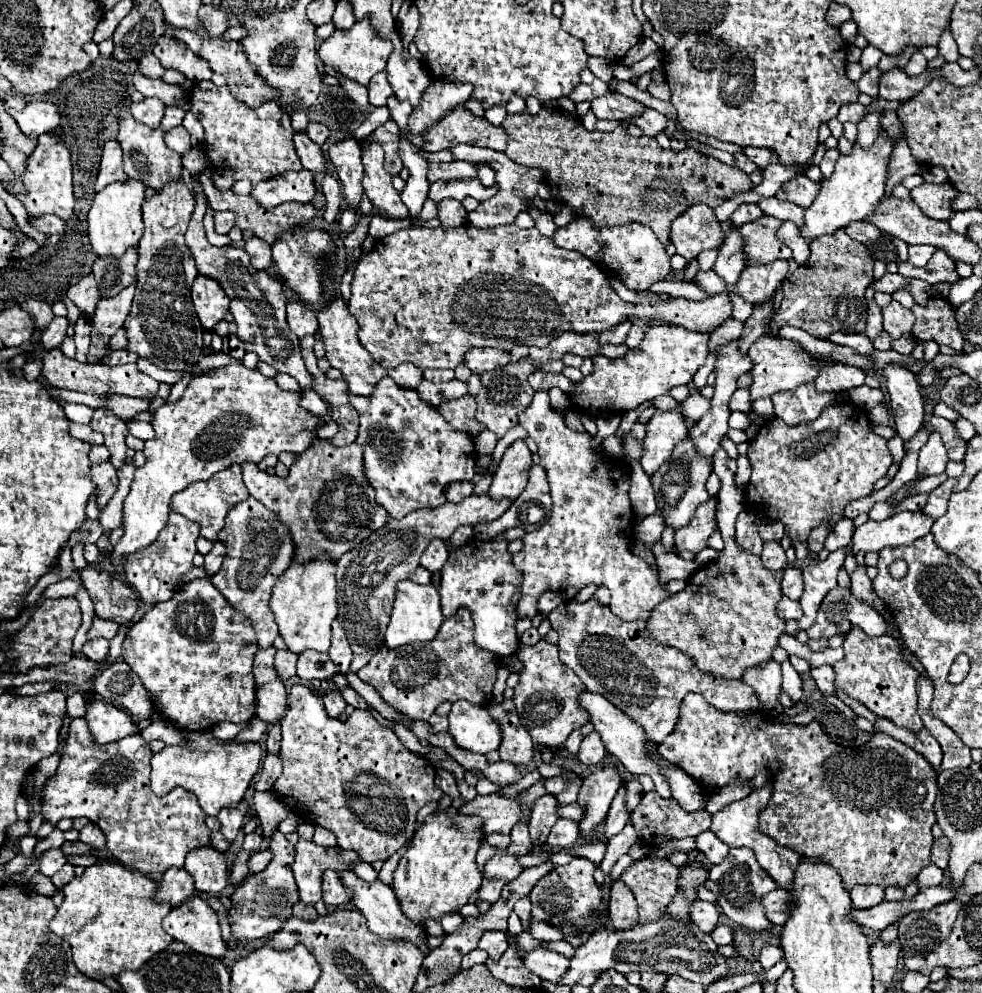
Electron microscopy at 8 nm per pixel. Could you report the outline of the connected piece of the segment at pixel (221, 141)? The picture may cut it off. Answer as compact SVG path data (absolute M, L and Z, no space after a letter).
M203 80L203 82L193 84L191 94L189 94L189 106L205 130L203 152L213 170L229 170L235 176L235 180L249 180L255 186L267 178L277 178L279 174L283 174L287 170L303 168L299 162L299 156L295 154L295 146L291 140L293 138L291 118L287 118L287 114L283 114L281 106L277 102L265 102L259 108L243 106L231 94L229 86L215 86L211 80Z

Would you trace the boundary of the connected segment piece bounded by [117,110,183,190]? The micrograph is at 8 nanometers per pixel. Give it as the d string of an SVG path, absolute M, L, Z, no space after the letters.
M125 110L119 114L119 120L121 120L121 126L119 126L117 140L123 148L123 164L131 180L141 180L145 186L153 190L161 190L165 184L181 180L181 172L183 172L181 156L165 144L165 132L161 128L155 128L155 130L147 128L145 124L135 122L133 116Z

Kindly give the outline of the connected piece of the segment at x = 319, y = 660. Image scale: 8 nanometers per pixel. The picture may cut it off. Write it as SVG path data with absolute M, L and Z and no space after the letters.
M305 650L303 654L299 654L297 660L297 676L301 680L323 680L323 678L331 678L333 674L337 674L339 670L335 668L335 664L331 662L331 658L327 654L319 654L319 652L311 652Z

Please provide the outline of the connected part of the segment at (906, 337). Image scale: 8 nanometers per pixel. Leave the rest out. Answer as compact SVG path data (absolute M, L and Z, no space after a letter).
M903 334L899 340L893 340L893 350L897 350L899 354L911 354L913 348L915 348L917 340L911 336L911 334Z

